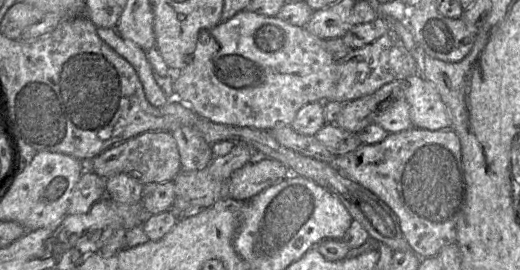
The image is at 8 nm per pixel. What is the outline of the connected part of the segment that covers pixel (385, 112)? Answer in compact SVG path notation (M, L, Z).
M399 97L381 103L374 123L381 126L388 133L396 133L412 128L407 100L404 97Z

